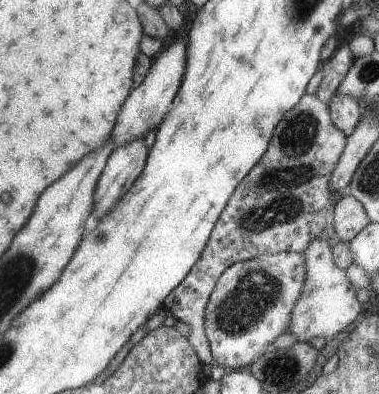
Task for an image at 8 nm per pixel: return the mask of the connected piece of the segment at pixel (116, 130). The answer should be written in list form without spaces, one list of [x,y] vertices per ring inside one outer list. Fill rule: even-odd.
[[[178,33],[177,38],[171,45],[165,45],[163,51],[153,59],[154,62],[144,79],[144,83],[134,87],[123,102],[110,135],[112,143],[116,146],[115,148],[126,146],[138,139],[145,139],[151,129],[158,129],[165,116],[171,111],[172,101],[177,95],[185,73],[188,44],[185,43],[185,39],[181,39],[181,33]]]

